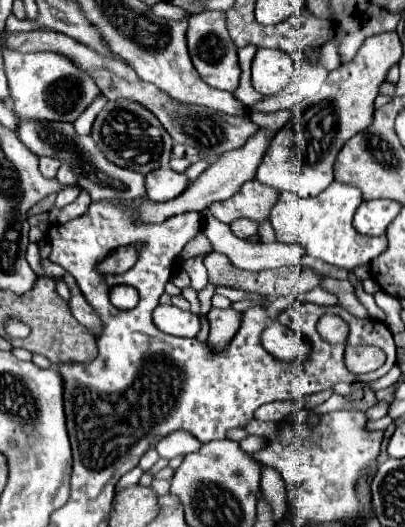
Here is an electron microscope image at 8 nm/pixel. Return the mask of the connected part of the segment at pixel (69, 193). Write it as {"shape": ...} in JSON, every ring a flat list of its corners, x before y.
{"shape":[[65,186,65,188,61,188,59,194,57,194,55,206,63,208,65,204,71,204,71,200,75,200,75,196,79,196,79,192,81,192,79,186]]}

